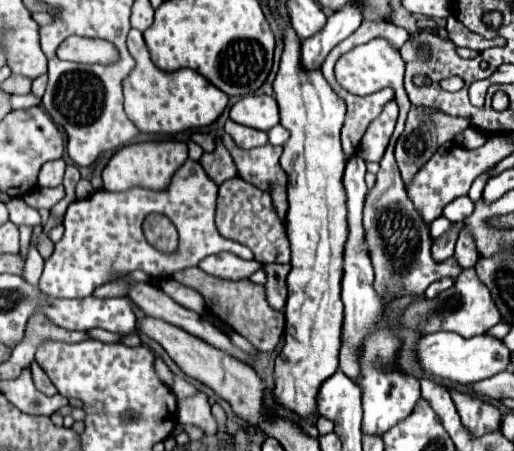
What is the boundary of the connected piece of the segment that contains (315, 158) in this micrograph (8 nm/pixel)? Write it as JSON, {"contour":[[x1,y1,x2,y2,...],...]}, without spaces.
{"contour":[[292,25,284,33,284,53,280,59,280,71,274,79,274,97,280,105,280,123,290,131,290,139,284,145,280,159,282,169,288,173,288,201,290,209,286,215,286,231,292,243,292,271,290,271,290,297,286,303,286,343,274,365,274,401,284,409,300,415,318,415,318,389,322,381,330,379,339,368,340,329,342,329,342,261,346,247,346,191,342,183,342,173,346,167,346,157,340,147,340,129,346,117,346,103,330,89,322,71,306,71,300,63,300,39]]}

